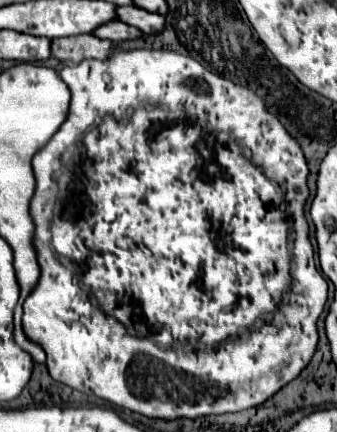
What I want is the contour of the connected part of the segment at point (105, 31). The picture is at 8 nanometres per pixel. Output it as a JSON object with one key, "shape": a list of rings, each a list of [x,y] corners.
{"shape":[[[112,20],[108,24],[102,24],[98,30],[94,30],[94,36],[98,38],[108,38],[114,42],[124,42],[124,40],[136,40],[142,36],[142,32],[130,24],[124,24],[122,20]]]}

